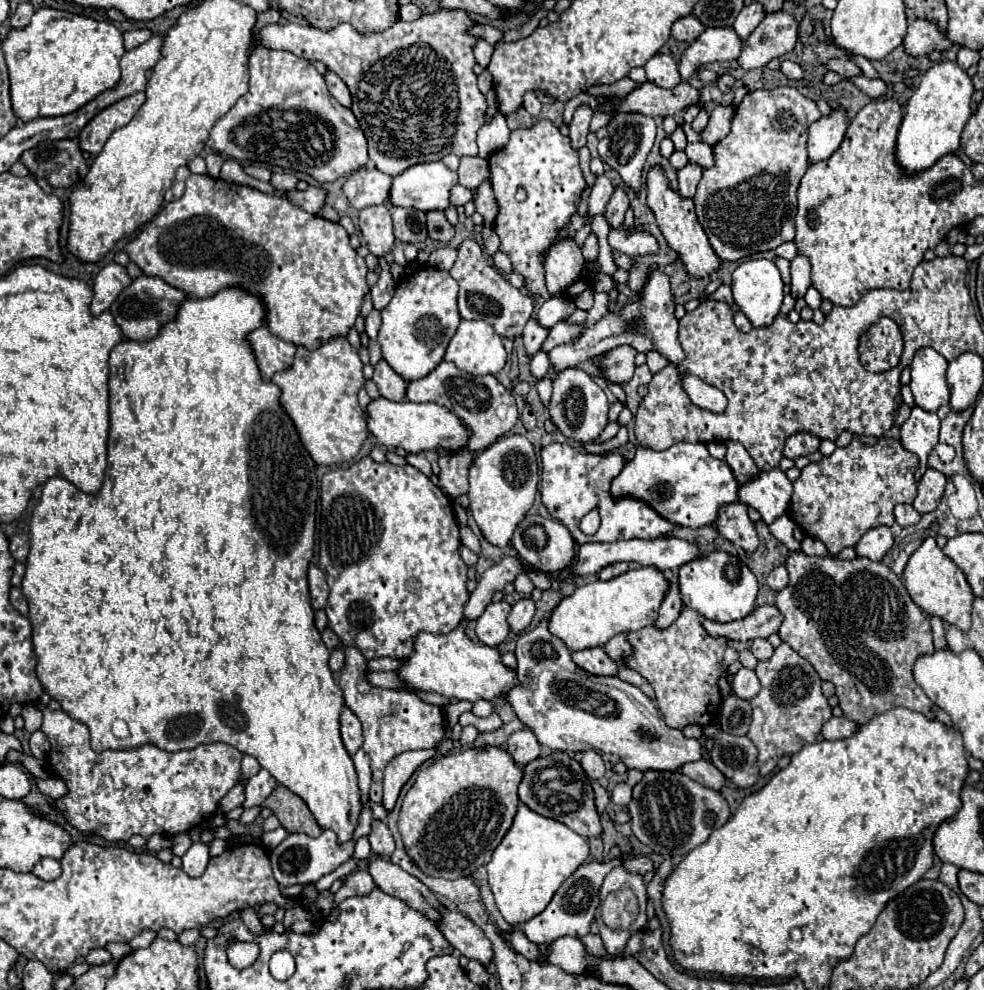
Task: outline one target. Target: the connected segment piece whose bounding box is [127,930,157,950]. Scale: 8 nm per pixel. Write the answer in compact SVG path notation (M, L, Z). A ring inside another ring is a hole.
M147 930L147 932L141 932L139 936L135 936L135 938L131 938L127 944L131 944L131 948L133 950L137 950L137 948L147 948L149 944L151 944L151 940L155 938L157 934L155 932L151 932L151 930Z

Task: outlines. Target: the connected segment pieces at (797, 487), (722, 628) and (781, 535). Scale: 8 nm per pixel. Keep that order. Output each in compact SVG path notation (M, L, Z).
M853 438L847 448L837 448L831 456L825 456L821 462L811 462L801 470L801 476L793 482L793 498L789 504L789 516L797 522L797 526L813 536L819 538L831 556L837 556L843 548L855 546L865 532L875 526L893 526L893 506L897 502L911 504L917 496L915 484L915 470L919 468L919 458L905 450L899 440L895 438L879 438L875 444L863 444L861 440Z
M757 606L749 616L745 616L743 620L735 620L735 622L711 622L711 620L703 620L703 628L707 630L709 636L723 636L727 640L755 640L755 638L767 638L769 634L777 632L779 626L783 622L783 614L775 608L775 606Z
M787 514L775 518L775 520L769 524L769 532L771 532L779 542L783 542L783 544L785 544L787 548L791 548L791 550L799 550L801 544L793 538L793 528L795 528L795 522L793 522Z

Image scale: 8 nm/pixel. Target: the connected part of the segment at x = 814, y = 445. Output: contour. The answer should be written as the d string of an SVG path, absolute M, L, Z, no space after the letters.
M801 432L801 434L793 434L787 442L785 442L785 458L791 458L791 460L797 460L799 456L809 456L813 452L819 450L819 438L817 436L811 436L807 432Z

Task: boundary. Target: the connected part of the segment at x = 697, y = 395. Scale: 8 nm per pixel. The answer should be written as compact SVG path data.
M689 372L681 374L681 388L687 392L691 402L703 410L717 414L717 412L723 412L727 406L727 398L721 390L709 386L707 382L703 382L697 376L691 376Z

